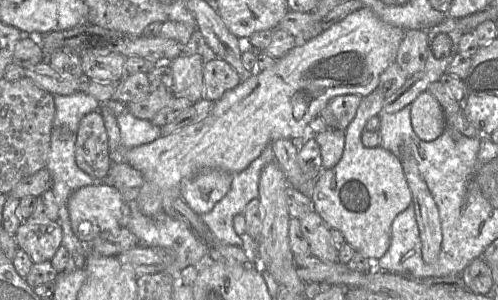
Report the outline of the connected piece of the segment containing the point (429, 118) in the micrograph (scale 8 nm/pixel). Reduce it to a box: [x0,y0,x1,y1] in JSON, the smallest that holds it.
[411,90,446,142]

